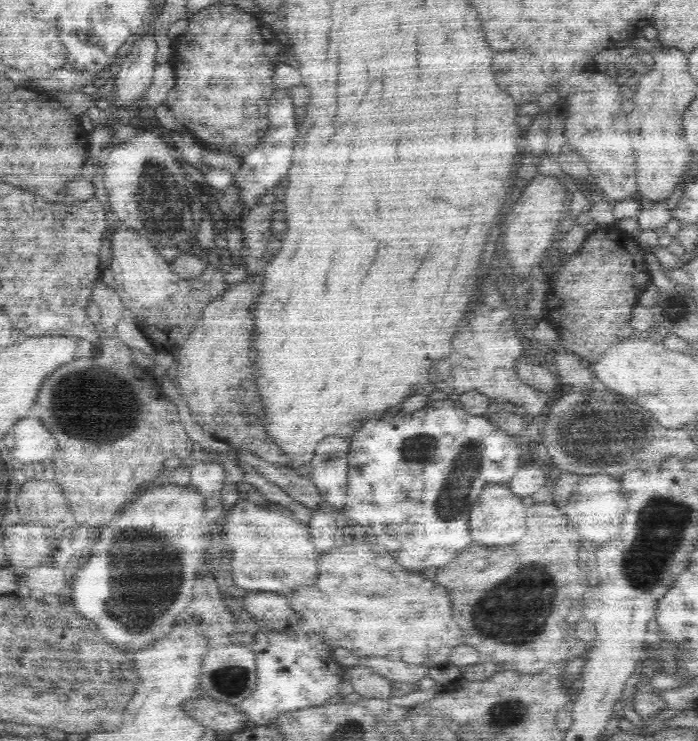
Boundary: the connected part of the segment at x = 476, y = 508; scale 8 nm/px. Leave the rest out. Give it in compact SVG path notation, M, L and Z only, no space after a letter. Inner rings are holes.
M488 484L482 489L478 502L472 506L470 512L470 530L472 538L486 546L502 546L518 542L524 532L524 504L519 496L514 495L512 489L504 484Z

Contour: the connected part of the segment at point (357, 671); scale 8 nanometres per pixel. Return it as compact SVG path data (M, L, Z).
M366 666L344 667L343 678L350 681L362 699L387 700L392 696L392 686L395 686L386 677Z

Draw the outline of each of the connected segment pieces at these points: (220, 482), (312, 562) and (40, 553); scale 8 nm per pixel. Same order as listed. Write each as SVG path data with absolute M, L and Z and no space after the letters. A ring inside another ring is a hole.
M220 461L199 462L191 468L190 486L206 497L218 496L225 483L225 469Z
M238 500L234 510L226 520L213 520L214 544L208 550L210 558L216 562L220 554L220 536L218 532L226 532L226 544L234 550L232 570L234 582L238 588L248 590L274 590L274 592L290 592L304 586L314 586L318 576L318 552L310 542L310 532L306 524L294 522L286 507L268 503L270 508L260 508L248 500ZM246 576L252 578L252 584L246 584Z
M40 522L30 526L14 524L6 530L4 546L8 550L8 558L16 574L24 574L26 568L42 566L48 562L52 550L46 543L46 532L48 528L43 527Z

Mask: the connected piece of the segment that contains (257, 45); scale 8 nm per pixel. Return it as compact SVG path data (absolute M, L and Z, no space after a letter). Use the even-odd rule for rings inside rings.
M214 3L190 14L188 23L186 32L172 41L173 56L170 61L176 70L176 80L174 88L166 97L166 105L176 115L176 122L186 126L196 140L207 148L236 157L248 156L258 146L269 127L266 104L276 88L274 70L280 63L282 44L268 25L254 14L226 3Z

